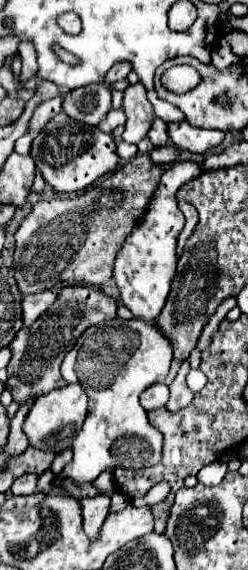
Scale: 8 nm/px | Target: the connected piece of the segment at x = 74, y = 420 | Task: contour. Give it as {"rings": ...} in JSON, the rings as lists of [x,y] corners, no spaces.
{"rings":[[[68,384],[64,388],[38,396],[24,422],[24,432],[30,440],[30,446],[40,448],[40,450],[52,450],[52,452],[68,448],[84,424],[86,408],[88,408],[88,398],[82,386],[78,384]]]}

